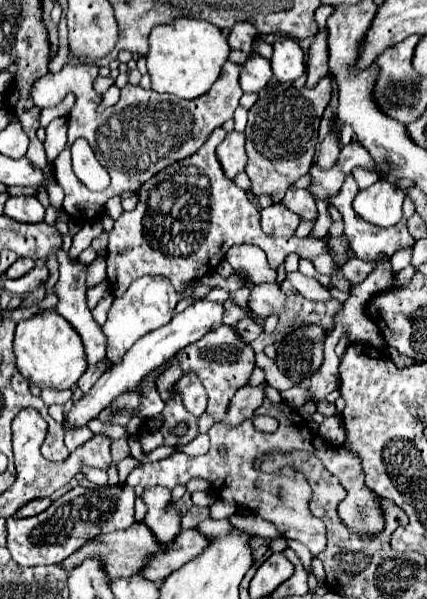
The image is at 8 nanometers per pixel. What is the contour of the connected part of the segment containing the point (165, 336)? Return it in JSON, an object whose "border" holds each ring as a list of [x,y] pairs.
{"border":[[[200,300],[192,306],[188,306],[184,312],[176,314],[172,318],[170,324],[142,336],[124,356],[124,360],[116,366],[112,366],[108,372],[104,372],[100,376],[100,380],[92,386],[92,390],[80,398],[80,402],[70,410],[70,414],[66,416],[66,422],[64,422],[64,428],[70,428],[70,426],[86,426],[92,418],[96,418],[100,414],[102,408],[110,406],[110,402],[122,394],[124,390],[128,388],[134,388],[148,372],[156,370],[160,364],[164,364],[168,358],[172,358],[178,350],[182,350],[184,346],[200,340],[204,334],[208,334],[210,330],[222,326],[222,318],[224,318],[224,304],[222,302],[210,302],[210,300]]]}

